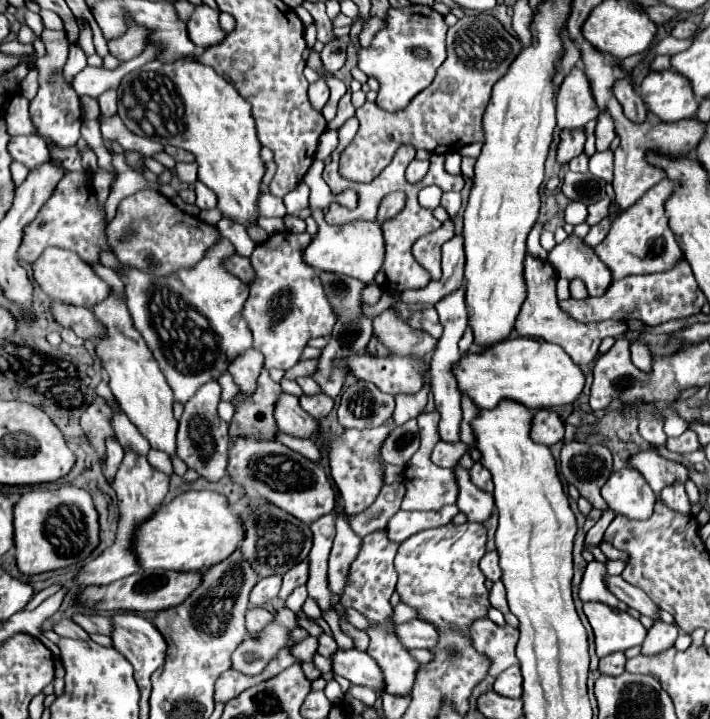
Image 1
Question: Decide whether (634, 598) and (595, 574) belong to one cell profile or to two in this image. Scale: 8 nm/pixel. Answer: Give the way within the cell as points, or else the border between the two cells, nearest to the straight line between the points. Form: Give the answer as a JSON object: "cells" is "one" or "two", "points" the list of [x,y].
{"cells":"two","points":[[608,575],[606,575],[606,583],[609,587],[609,590],[615,596],[617,596],[619,600],[625,602],[625,604],[627,604],[628,607]]}

